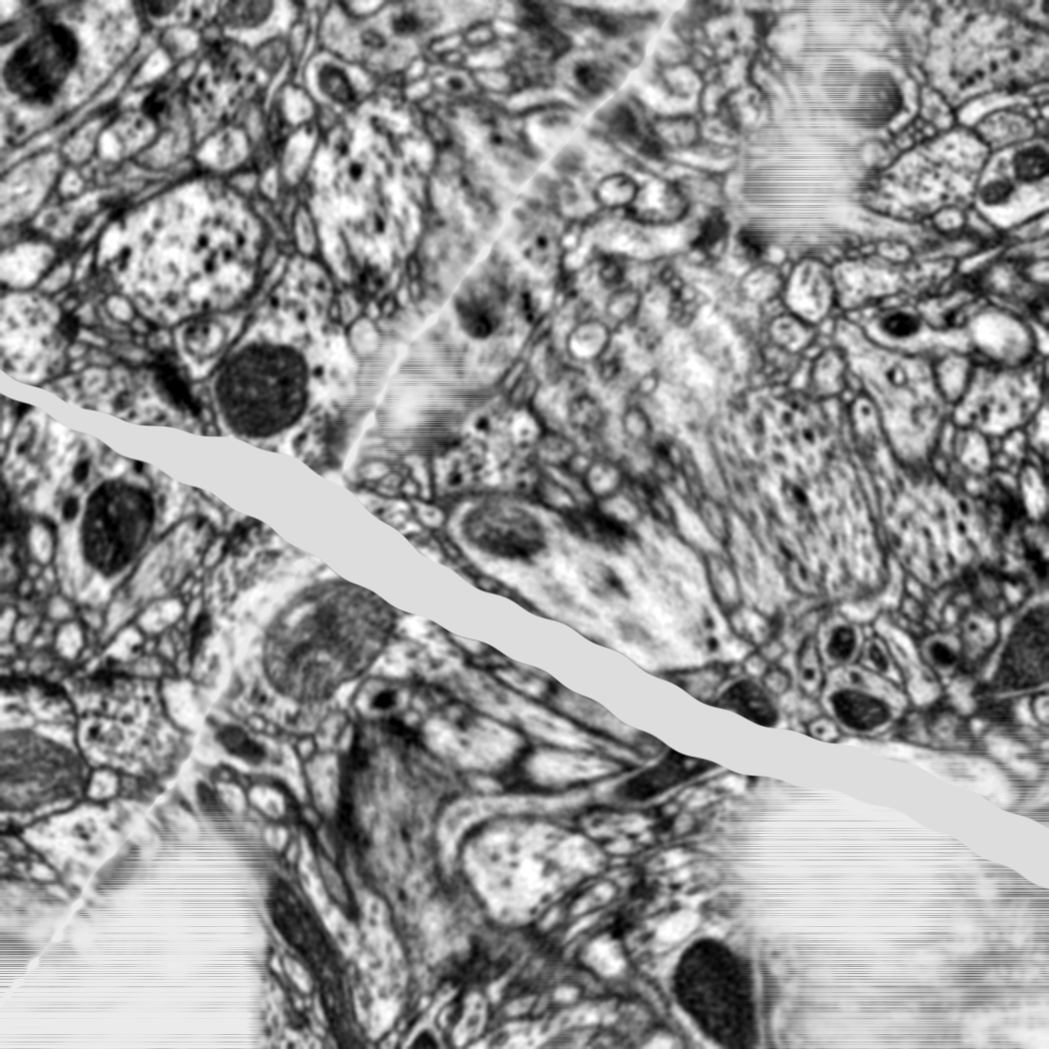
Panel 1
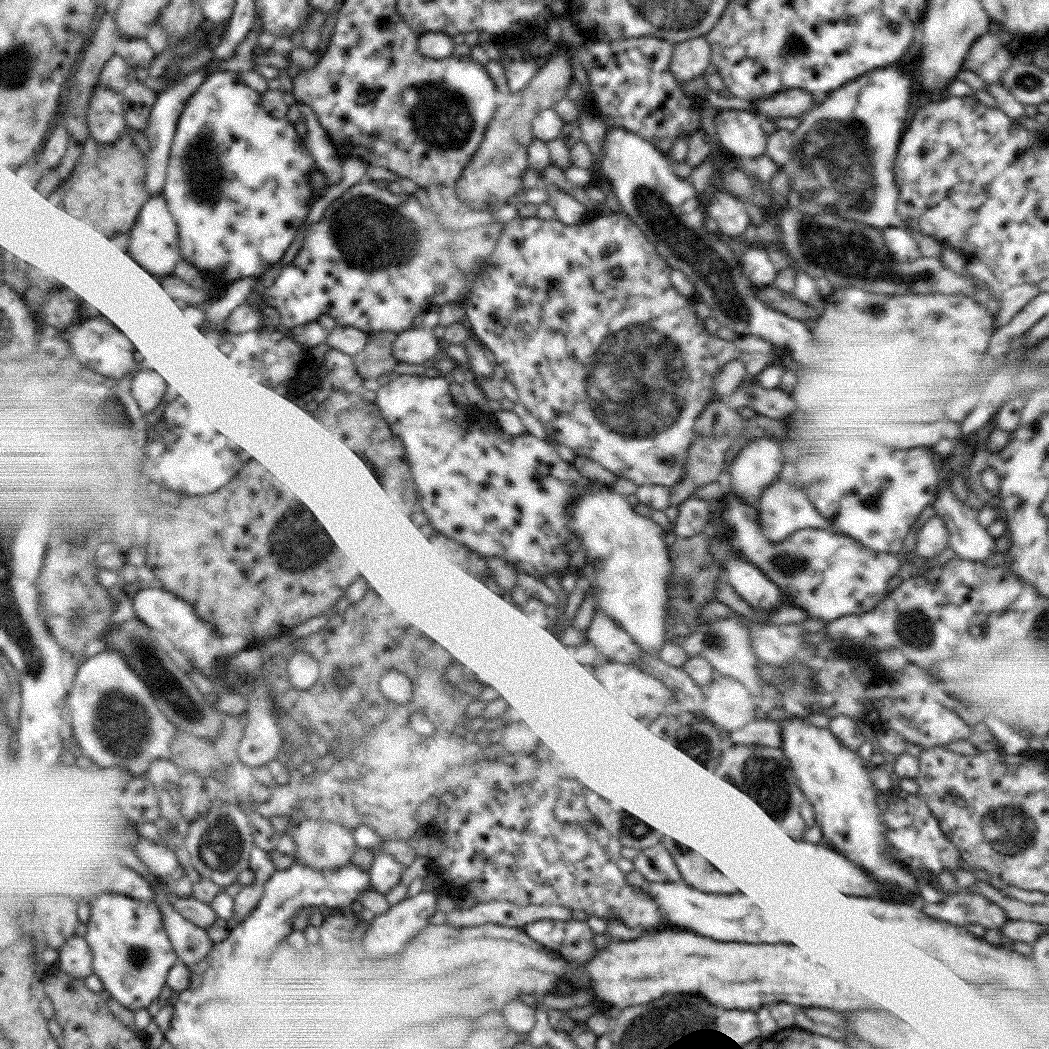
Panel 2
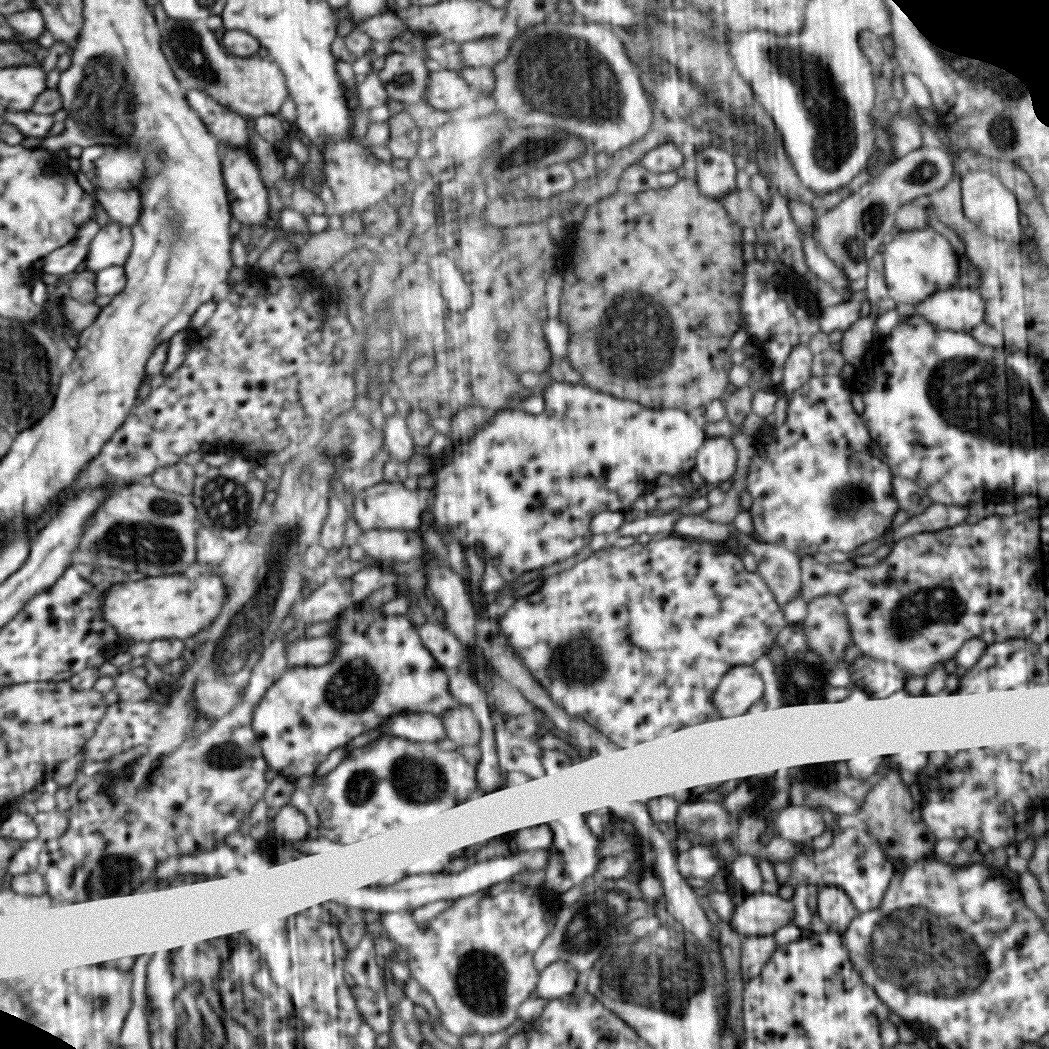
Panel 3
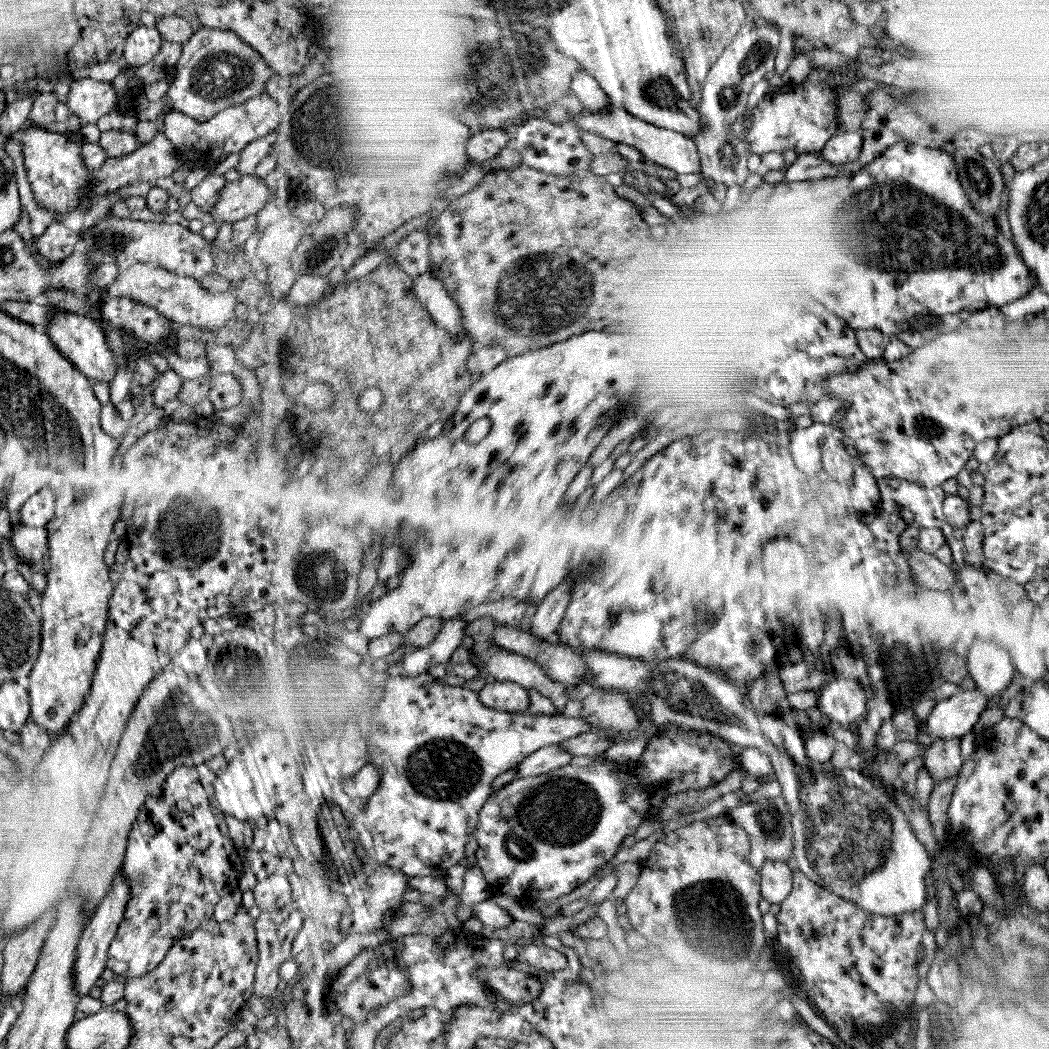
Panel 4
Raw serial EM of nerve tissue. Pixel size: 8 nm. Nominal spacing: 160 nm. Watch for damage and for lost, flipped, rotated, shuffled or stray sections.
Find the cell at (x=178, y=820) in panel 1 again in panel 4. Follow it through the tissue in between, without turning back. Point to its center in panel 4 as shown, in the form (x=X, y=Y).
(x=955, y=717)

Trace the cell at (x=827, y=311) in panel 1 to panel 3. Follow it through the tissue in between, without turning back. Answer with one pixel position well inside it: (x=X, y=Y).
(x=266, y=0)

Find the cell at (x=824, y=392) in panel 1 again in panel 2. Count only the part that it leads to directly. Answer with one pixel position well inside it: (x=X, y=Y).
(x=387, y=936)

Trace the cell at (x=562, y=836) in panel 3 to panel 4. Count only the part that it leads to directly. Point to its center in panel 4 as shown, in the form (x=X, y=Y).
(x=439, y=749)

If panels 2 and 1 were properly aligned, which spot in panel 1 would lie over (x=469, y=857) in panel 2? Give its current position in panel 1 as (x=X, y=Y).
(x=804, y=415)

